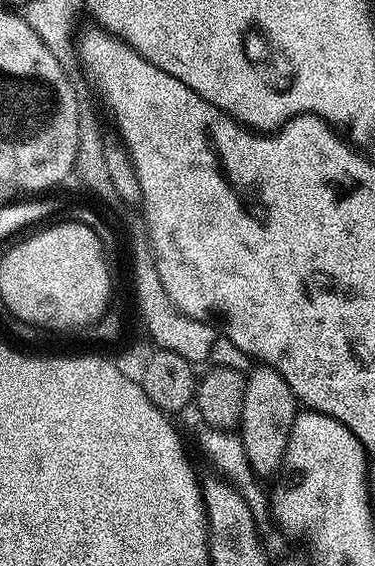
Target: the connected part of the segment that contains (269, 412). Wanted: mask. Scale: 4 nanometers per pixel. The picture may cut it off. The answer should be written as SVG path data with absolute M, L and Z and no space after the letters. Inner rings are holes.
M256 364L253 367L252 371L247 371L244 379L242 420L238 433L244 442L252 473L257 479L264 480L279 475L284 465L286 444L298 413L298 399L290 384L282 380L277 370L263 364Z

